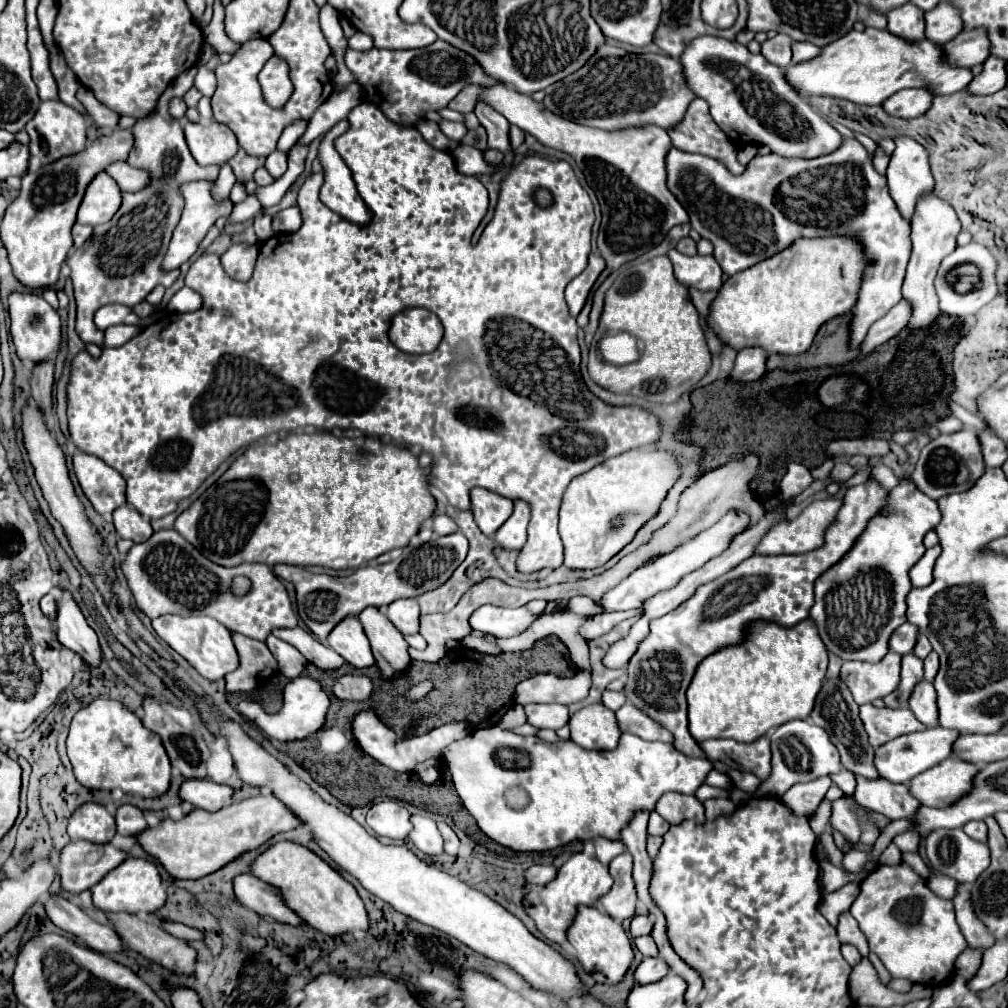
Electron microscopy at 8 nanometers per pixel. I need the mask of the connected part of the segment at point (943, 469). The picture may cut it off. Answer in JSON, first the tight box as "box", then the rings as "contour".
{"box":[912,429,984,499],"contour":[[[962,429],[958,433],[940,435],[922,449],[920,459],[916,463],[916,471],[912,473],[912,481],[924,495],[940,499],[952,493],[968,491],[982,473],[984,473],[984,459],[980,451],[978,433],[972,429]]]}

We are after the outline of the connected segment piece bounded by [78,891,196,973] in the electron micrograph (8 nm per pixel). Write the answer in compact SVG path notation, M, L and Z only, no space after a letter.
M82 891L78 897L80 897L80 905L82 905L82 909L84 909L84 911L98 911L98 913L102 913L102 917L108 921L108 925L112 925L112 929L116 929L116 933L120 935L122 943L124 943L128 949L138 951L140 955L144 955L144 957L148 957L148 959L152 959L152 961L160 963L162 967L166 967L166 969L170 969L170 971L176 971L176 973L194 973L196 951L194 951L186 941L180 941L180 939L176 939L176 937L168 935L162 927L158 927L158 925L152 921L152 915L128 915L128 913L108 915L108 911L100 911L100 909L96 909L96 907L94 907L94 903L92 903L92 893L90 893L90 891Z

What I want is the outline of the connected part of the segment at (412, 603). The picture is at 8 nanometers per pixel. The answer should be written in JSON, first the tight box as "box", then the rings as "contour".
{"box":[386,599,420,635],"contour":[[[398,599],[388,605],[386,617],[404,633],[404,635],[416,635],[418,633],[418,617],[420,607],[416,599]]]}

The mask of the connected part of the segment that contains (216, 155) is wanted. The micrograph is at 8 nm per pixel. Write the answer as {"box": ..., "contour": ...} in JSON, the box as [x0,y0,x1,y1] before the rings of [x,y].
{"box":[184,121,238,165],"contour":[[[186,121],[184,135],[192,157],[200,165],[222,165],[238,153],[236,135],[226,125],[216,121],[206,127]]]}

